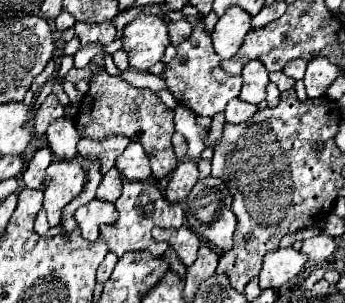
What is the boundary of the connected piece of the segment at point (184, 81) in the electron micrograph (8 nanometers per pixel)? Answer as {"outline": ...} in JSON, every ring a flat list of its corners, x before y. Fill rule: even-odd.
{"outline":[[201,20,193,26,193,34,189,40,177,46,177,56,173,62,165,66,163,78,167,80,167,90,187,108,191,108,197,116,215,116,225,110,229,100,239,96,241,90,241,76,229,76,221,70,221,56,213,50,209,34,203,30]]}

